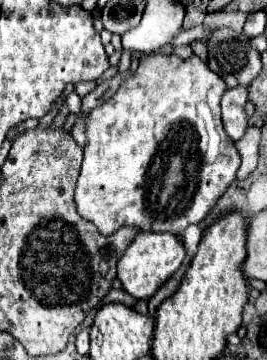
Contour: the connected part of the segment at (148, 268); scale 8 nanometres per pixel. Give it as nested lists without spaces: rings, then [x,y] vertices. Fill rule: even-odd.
[[[138,232],[136,238],[128,244],[126,252],[118,260],[118,280],[122,282],[124,290],[140,298],[150,298],[184,262],[186,250],[184,244],[170,232]]]

